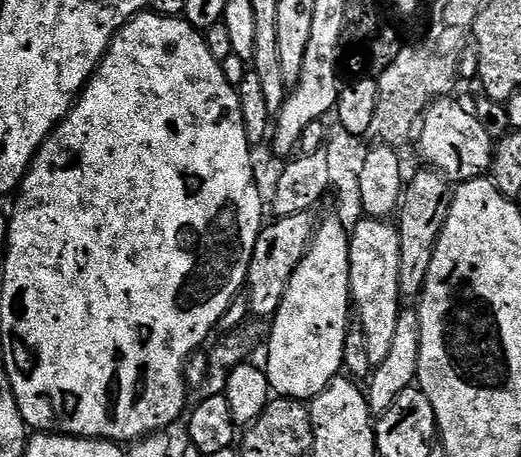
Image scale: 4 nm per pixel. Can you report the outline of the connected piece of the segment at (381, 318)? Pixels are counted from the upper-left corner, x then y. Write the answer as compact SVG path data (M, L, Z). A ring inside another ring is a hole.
M360 218L350 232L348 242L350 246L350 290L352 291L351 303L354 312L360 315L360 328L364 331L364 348L368 351L369 365L375 366L390 354L390 346L394 343L394 330L398 330L400 313L402 311L402 297L400 294L400 275L398 262L400 261L400 229L395 223L388 220L373 220Z

